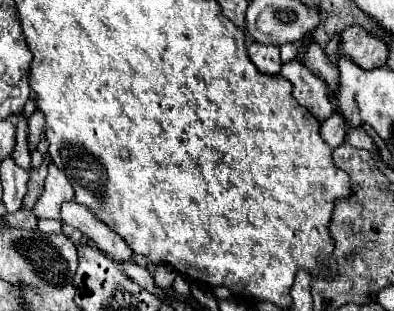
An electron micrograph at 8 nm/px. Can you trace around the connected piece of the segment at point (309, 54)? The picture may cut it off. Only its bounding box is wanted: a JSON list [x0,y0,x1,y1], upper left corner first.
[300,43,338,91]

